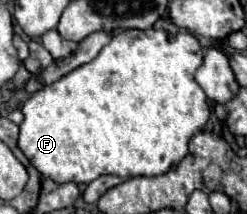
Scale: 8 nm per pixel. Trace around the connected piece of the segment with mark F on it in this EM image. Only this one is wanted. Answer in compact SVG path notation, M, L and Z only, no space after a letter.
M157 29L157 31L123 31L113 35L113 39L99 51L99 55L77 67L75 71L67 73L65 77L61 77L59 81L43 87L41 91L33 93L25 105L23 105L23 123L21 123L21 133L19 133L19 149L25 153L25 157L35 165L35 169L43 175L43 177L51 177L55 183L89 183L93 179L97 179L99 175L119 175L119 177L137 177L137 175L145 175L145 177L153 177L153 175L161 175L165 171L169 171L171 167L175 167L185 155L187 155L187 145L189 139L201 131L205 127L205 123L209 121L209 105L207 105L207 97L203 93L203 89L195 83L195 71L203 65L203 49L201 43L195 39L195 35L191 35L189 31L181 31L175 33L171 37L167 37L167 31Z

